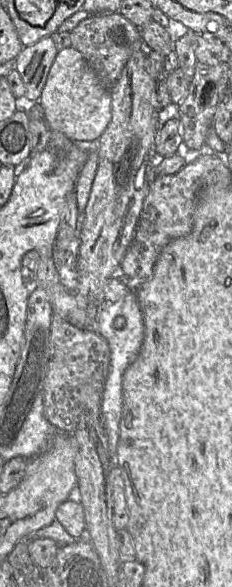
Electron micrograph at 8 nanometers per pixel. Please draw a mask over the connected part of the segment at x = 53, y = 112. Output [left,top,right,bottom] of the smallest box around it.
[39,46,111,141]

